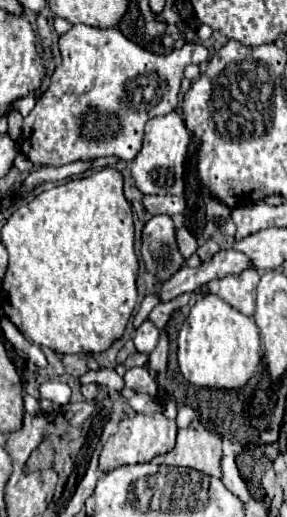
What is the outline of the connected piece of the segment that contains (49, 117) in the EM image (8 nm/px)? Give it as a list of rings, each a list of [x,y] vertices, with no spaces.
[[[74,24],[58,40],[62,64],[52,72],[50,86],[36,102],[28,118],[24,118],[20,150],[22,154],[40,166],[64,166],[78,160],[94,160],[100,156],[116,156],[132,162],[140,152],[144,140],[144,126],[154,116],[172,112],[178,104],[178,92],[182,72],[188,64],[200,64],[208,58],[208,50],[200,44],[184,44],[170,54],[152,54],[138,44],[122,36],[120,30],[92,28],[86,24]]]

